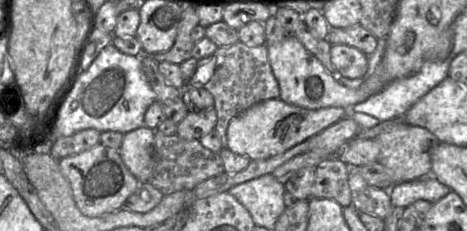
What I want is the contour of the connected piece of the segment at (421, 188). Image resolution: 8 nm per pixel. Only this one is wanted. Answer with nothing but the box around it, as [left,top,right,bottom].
[383,177,451,208]

